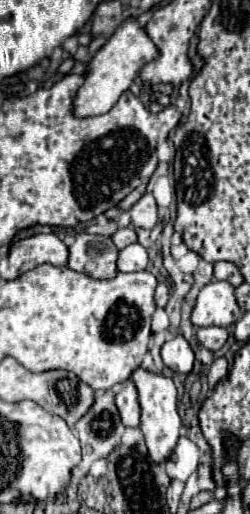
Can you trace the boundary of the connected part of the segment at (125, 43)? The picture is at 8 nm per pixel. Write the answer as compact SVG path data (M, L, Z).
M137 19L123 21L117 27L117 31L111 35L111 39L95 53L95 57L87 65L85 81L73 97L73 111L71 113L75 117L93 117L93 115L107 113L117 103L121 93L125 93L131 87L137 71L145 63L153 61L155 57L157 57L157 47L147 37L147 33L137 23Z

